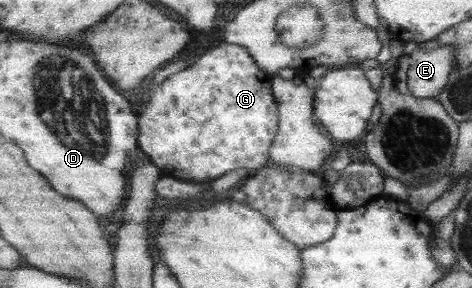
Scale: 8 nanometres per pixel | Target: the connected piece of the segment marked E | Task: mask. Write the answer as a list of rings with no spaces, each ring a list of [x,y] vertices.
[[[441,45],[431,49],[415,47],[410,54],[397,58],[392,70],[395,88],[415,98],[434,98],[452,72],[453,47]]]

